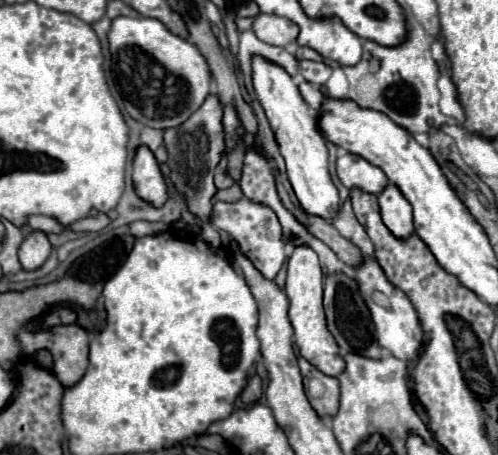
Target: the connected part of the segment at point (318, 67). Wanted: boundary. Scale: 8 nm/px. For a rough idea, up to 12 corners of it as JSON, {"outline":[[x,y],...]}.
{"outline":[[300,62],[306,82],[324,86],[332,68],[324,62]]}

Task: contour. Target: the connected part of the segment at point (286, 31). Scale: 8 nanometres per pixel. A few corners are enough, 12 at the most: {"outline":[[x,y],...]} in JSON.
{"outline":[[258,14],[252,30],[262,42],[296,42],[298,24],[282,16]]}

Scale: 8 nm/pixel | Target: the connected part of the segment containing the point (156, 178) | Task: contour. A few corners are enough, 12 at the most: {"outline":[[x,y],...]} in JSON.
{"outline":[[148,146],[132,160],[136,194],[152,206],[168,198],[158,162]]}

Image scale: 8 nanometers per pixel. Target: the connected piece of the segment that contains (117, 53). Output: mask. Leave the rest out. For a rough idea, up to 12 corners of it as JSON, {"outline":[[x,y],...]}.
{"outline":[[118,16],[116,88],[134,120],[178,126],[210,94],[192,42]]}

